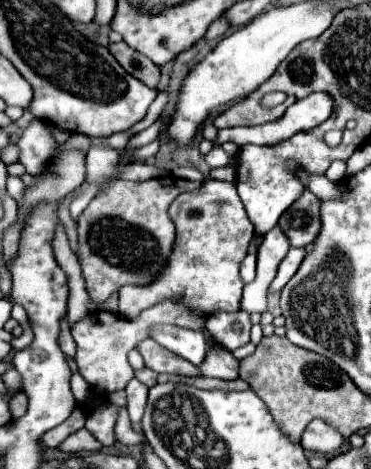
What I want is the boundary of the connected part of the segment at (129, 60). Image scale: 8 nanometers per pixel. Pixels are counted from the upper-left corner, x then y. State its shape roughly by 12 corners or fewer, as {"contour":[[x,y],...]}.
{"contour":[[126,43],[110,51],[130,75],[152,89],[160,69]]}

